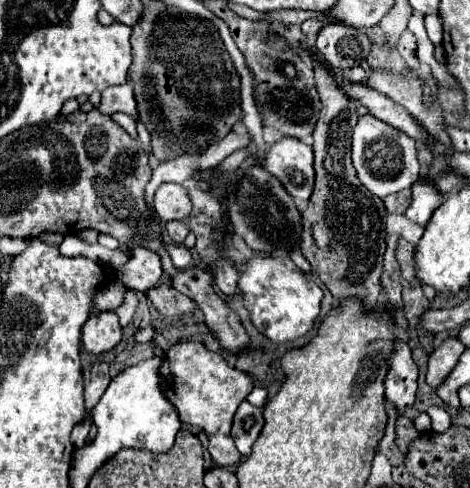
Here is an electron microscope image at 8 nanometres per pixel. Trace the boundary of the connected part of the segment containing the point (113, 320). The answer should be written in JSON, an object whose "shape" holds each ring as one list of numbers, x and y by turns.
{"shape":[[100,311,94,313,82,327,82,345,84,351,92,355,106,353,114,349,122,339,122,329,118,325,116,313]]}

